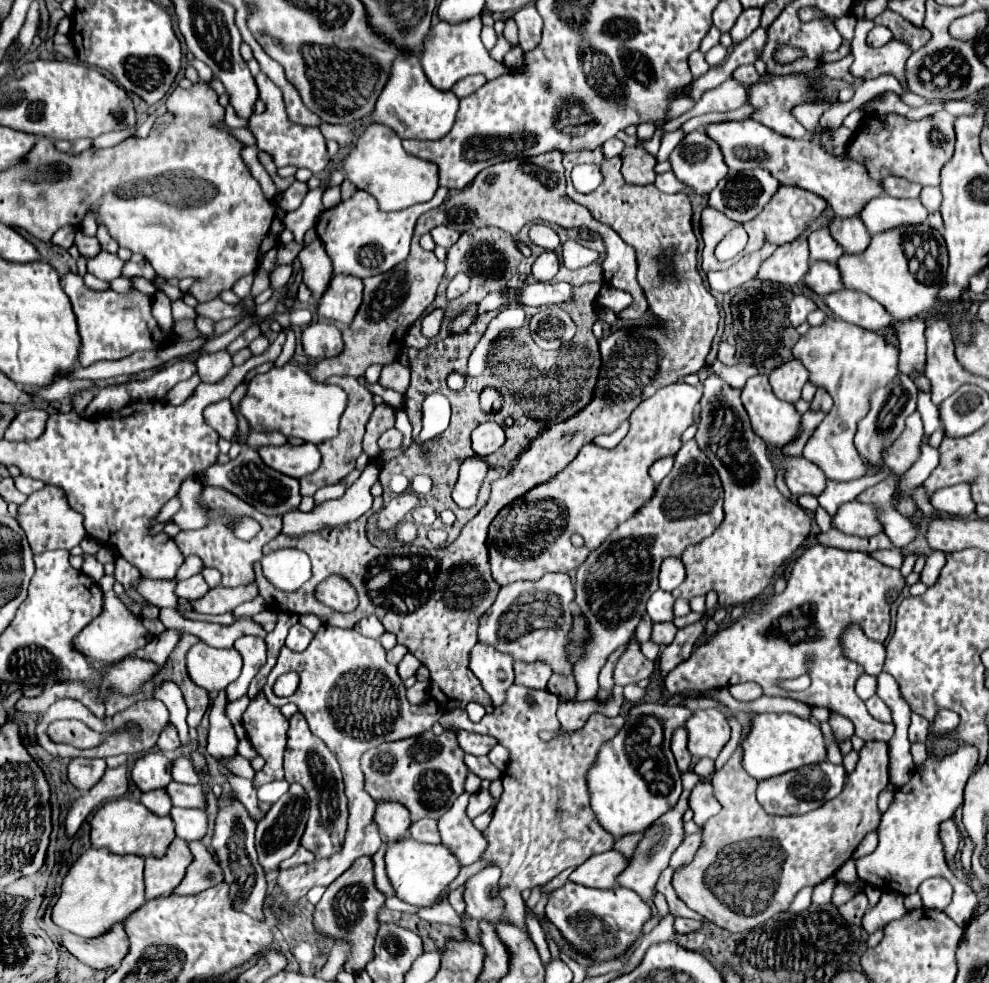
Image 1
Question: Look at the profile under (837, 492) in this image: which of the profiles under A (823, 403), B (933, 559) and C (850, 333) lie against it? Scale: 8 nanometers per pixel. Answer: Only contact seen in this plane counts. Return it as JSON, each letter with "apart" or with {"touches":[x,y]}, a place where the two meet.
{"A":"apart","B":"apart","C":{"touches":[848,479]}}

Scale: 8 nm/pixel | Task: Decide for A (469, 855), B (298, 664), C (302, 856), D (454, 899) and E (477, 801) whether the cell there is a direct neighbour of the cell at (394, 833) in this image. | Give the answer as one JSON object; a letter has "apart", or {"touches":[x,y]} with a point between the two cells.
{"A":"apart","B":{"touches":[377,823]},"C":"apart","D":"apart","E":"apart"}

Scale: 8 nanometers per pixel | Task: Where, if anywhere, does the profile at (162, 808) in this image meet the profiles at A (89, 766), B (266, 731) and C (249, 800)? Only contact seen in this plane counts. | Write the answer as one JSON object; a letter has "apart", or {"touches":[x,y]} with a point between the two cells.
{"A":"apart","B":"apart","C":"apart"}

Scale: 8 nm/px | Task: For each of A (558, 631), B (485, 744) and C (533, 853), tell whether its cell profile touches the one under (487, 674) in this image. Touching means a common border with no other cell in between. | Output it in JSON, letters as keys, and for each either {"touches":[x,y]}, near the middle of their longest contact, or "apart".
{"A":{"touches":[497,650]},"B":"apart","C":{"touches":[505,697]}}

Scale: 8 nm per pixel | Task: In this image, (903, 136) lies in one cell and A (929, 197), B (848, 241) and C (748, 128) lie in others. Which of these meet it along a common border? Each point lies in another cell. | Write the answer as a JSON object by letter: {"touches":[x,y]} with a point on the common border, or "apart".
{"A":{"touches":[931,186]},"B":"apart","C":{"touches":[866,169]}}

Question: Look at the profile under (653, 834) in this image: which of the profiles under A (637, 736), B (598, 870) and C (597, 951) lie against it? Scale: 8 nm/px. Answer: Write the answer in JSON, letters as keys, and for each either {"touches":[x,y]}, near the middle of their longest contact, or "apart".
{"A":{"touches":[664,813]},"B":{"touches":[622,872]},"C":{"touches":[634,891]}}

